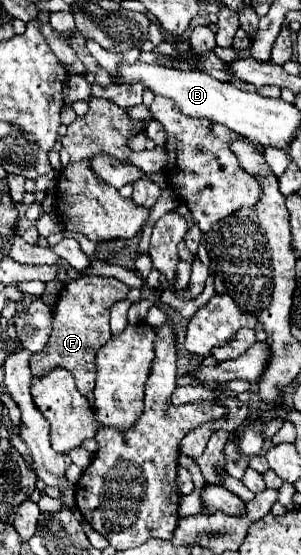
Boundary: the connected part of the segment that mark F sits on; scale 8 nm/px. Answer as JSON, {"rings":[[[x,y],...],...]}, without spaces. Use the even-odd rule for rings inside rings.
{"rings":[[[79,277],[69,281],[57,299],[53,313],[53,333],[45,349],[31,357],[31,373],[41,377],[53,367],[65,367],[75,375],[77,389],[91,403],[95,385],[95,353],[111,339],[109,331],[109,311],[117,301],[127,299],[129,287],[115,277]]]}

